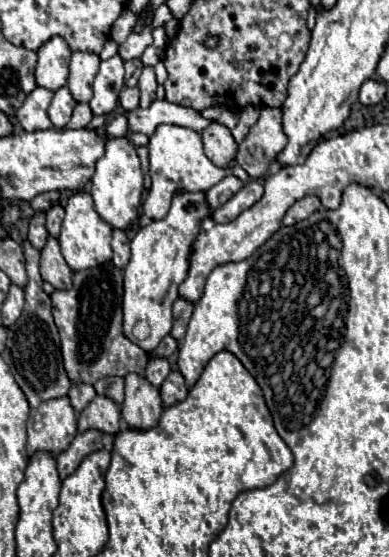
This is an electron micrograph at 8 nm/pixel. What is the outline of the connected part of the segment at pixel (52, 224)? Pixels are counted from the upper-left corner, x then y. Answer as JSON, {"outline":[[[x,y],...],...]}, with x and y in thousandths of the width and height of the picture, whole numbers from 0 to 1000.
{"outline":[[[147,363],[147,366],[136,366],[126,377],[121,377],[121,413],[126,413],[126,420],[131,424],[152,424],[152,413],[157,413],[157,399],[162,399],[162,384],[167,384],[167,377],[162,377],[162,370]]]}

